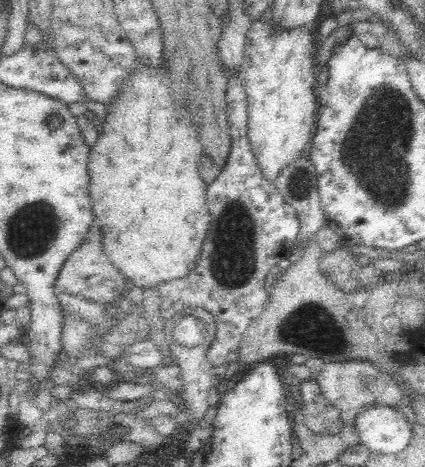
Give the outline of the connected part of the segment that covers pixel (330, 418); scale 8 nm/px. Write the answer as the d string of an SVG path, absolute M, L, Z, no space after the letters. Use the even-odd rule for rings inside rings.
M314 378L302 380L300 391L303 398L301 412L305 417L305 425L319 435L335 435L343 425L339 409L332 406L322 394L319 384Z

